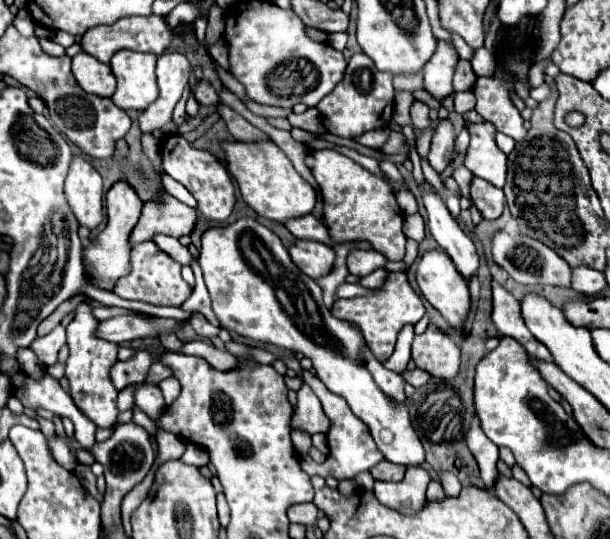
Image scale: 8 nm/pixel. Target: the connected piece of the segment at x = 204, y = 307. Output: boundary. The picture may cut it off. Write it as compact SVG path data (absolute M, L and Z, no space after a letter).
M196 258L193 259L190 267L195 276L195 287L191 296L180 306L180 308L187 312L198 311L202 313L212 325L221 329L220 323L212 310L212 300L205 286L202 270L196 262Z

